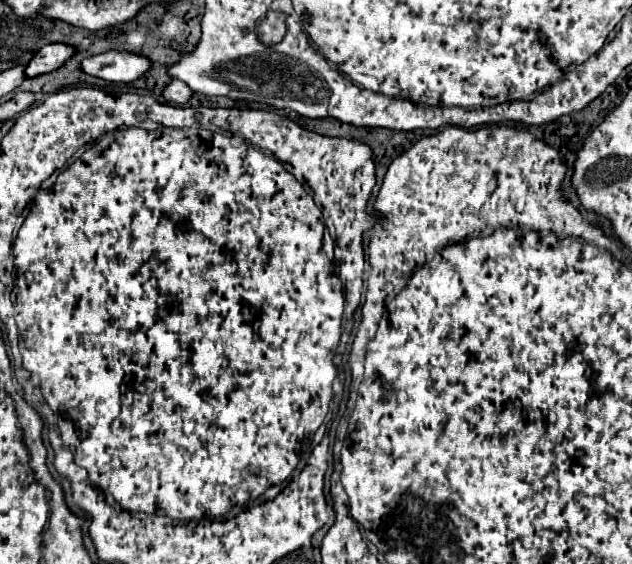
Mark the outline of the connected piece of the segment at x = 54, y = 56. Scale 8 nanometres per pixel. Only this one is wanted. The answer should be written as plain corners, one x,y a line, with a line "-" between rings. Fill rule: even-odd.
65,43
47,45
33,55
33,59
29,61
29,65
25,69
25,75
37,77
37,75
43,75
43,73
51,73
51,71
59,69
73,55
77,55
77,49
73,45
65,45

